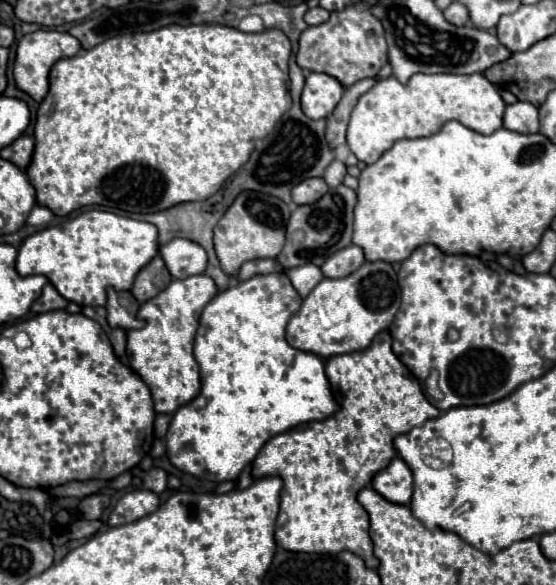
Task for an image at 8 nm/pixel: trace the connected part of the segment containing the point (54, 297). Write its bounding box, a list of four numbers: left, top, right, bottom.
[40,283,68,311]

